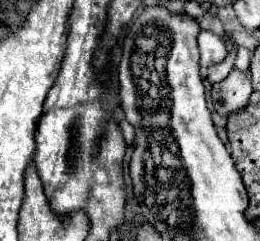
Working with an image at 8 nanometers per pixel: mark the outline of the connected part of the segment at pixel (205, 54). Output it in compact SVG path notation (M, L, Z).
M202 30L198 34L198 46L200 46L200 66L210 68L226 58L226 44L222 36L216 36L214 32Z

